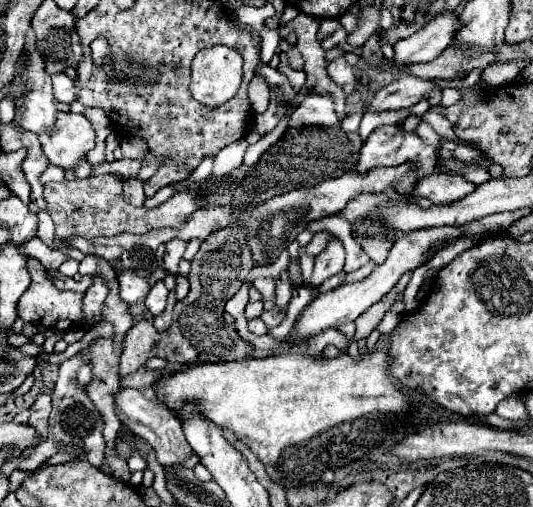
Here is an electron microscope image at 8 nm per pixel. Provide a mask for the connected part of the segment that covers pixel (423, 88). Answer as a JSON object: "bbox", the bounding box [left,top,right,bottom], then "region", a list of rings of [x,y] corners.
{"bbox":[369,73,437,112],"region":[[[403,73],[399,79],[377,91],[369,108],[377,112],[413,107],[421,99],[427,99],[435,91],[435,87],[437,87],[435,81]]]}

